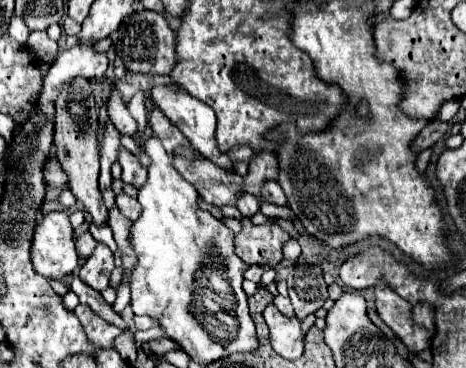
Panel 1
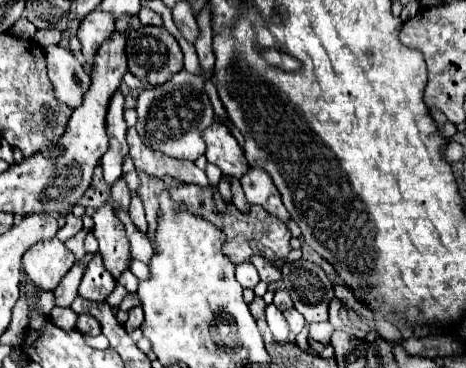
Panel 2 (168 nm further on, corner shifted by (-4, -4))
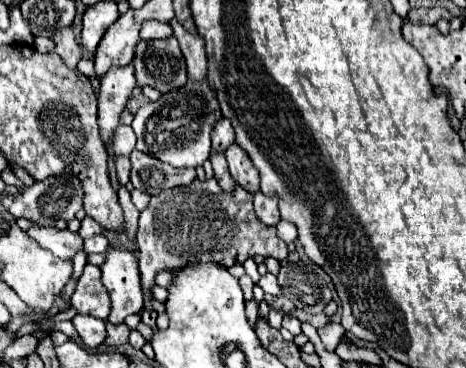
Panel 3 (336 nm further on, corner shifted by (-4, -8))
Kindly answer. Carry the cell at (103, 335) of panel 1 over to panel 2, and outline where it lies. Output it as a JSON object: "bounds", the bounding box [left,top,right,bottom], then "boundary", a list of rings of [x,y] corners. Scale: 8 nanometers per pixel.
{"bounds":[76,314,100,336],"boundary":[[[80,314],[78,320],[76,320],[76,328],[86,334],[86,336],[98,336],[100,334],[100,324],[94,316],[90,314]]]}

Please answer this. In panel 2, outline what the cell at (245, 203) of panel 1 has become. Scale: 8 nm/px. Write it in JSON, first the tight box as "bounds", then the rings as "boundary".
{"bounds":[230,178,250,212],"boundary":[[[232,178],[230,180],[230,188],[232,188],[232,202],[234,206],[240,210],[240,212],[248,212],[250,210],[250,204],[242,192],[242,186],[238,184],[238,178]]]}

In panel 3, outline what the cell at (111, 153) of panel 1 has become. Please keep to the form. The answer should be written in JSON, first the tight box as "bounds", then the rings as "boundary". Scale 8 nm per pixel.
{"bounds":[98,64,136,156],"boundary":[[[132,64],[126,68],[112,68],[102,78],[100,92],[98,92],[98,126],[110,156],[112,156],[114,134],[116,128],[120,126],[120,114],[126,108],[126,102],[134,86],[136,86],[136,78],[134,78]]]}

